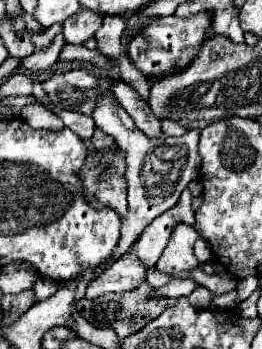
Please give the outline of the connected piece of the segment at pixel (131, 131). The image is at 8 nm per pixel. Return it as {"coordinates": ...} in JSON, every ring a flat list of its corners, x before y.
{"coordinates":[[102,96,102,100,98,100,98,108,94,110,94,122,96,122,96,126,98,128,102,128,106,134,110,134,114,140,116,140,116,144,118,144,118,148,122,150,122,154,124,154,124,160,126,160,126,182,128,182,128,208,130,208,130,214,128,216,124,216,122,220,122,236,120,236,120,244,118,244,118,256,114,256,114,260,116,258,120,258,122,254,126,254,128,250,130,250,130,244,134,242,134,240,138,240,138,236,142,234,142,230,154,220,154,218,158,218,162,212,166,212,168,208,172,208,176,202,178,202,178,196,180,196,180,192,186,188,186,184,190,182,190,180,194,180,194,178,198,178,198,174,200,172,196,172,196,158,198,158,198,166,200,166,200,156,198,156,198,138,200,138,200,128,190,128,186,134,182,134,182,136,178,136,178,138,174,138,174,136,164,136,162,140,150,140,150,138,146,138,146,136,142,136,142,132,138,132,138,128,134,126,134,122,130,120,130,116,126,114,126,110,118,104,118,100,114,100,114,96]]}

